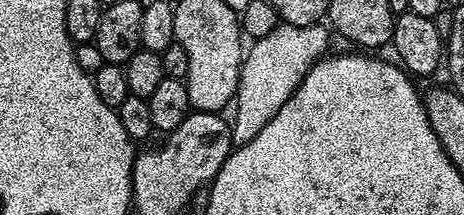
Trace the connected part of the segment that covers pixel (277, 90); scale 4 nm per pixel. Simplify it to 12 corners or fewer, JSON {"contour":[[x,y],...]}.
{"contour":[[280,22],[241,64],[235,147],[251,142],[326,54],[321,23]]}

